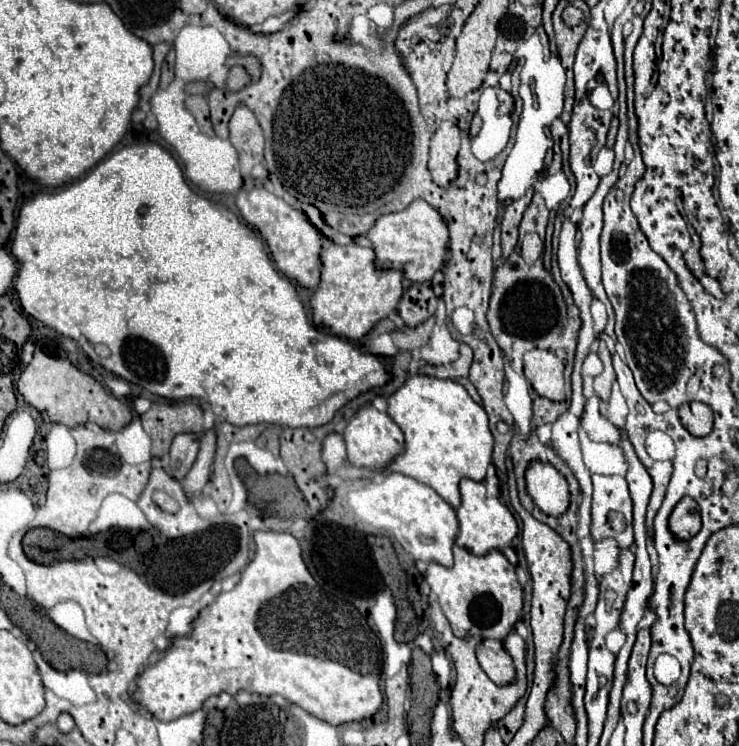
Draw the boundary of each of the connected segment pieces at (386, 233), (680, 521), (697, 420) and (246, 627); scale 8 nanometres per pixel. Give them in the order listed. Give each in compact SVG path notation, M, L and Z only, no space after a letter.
M418 199L404 211L382 215L366 235L376 251L378 269L402 269L408 281L432 281L436 271L446 265L448 253L448 223L426 201Z
M684 497L678 501L670 515L670 531L678 539L690 539L700 531L700 507L692 497Z
M700 401L684 403L678 407L678 415L682 425L696 437L704 437L712 431L714 413L706 403L700 403Z
M256 531L254 543L256 555L242 571L240 583L232 591L220 593L214 603L200 613L192 637L176 639L154 667L144 669L136 681L138 691L134 699L146 705L146 709L160 721L174 721L182 715L194 713L202 709L204 701L212 695L236 695L240 691L282 695L330 725L370 719L384 703L380 691L382 649L376 633L368 627L356 607L352 613L354 617L344 617L342 605L328 601L316 579L310 575L302 559L300 541L294 535Z

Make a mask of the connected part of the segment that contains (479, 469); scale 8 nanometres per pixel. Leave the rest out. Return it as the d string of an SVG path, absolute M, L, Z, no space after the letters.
M412 375L406 383L388 397L388 415L396 421L406 437L404 453L394 459L394 463L382 471L368 471L356 467L344 467L338 471L344 479L376 479L386 473L404 473L428 487L432 487L450 507L458 509L460 499L460 479L484 481L486 469L492 463L494 437L488 427L488 415L482 405L478 405L468 391L452 379L434 379Z

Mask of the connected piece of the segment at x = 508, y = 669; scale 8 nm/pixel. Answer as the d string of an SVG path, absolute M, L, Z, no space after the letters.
M478 647L478 661L484 673L500 687L510 685L516 681L516 667L512 657L502 649L502 651L492 651L486 647Z

